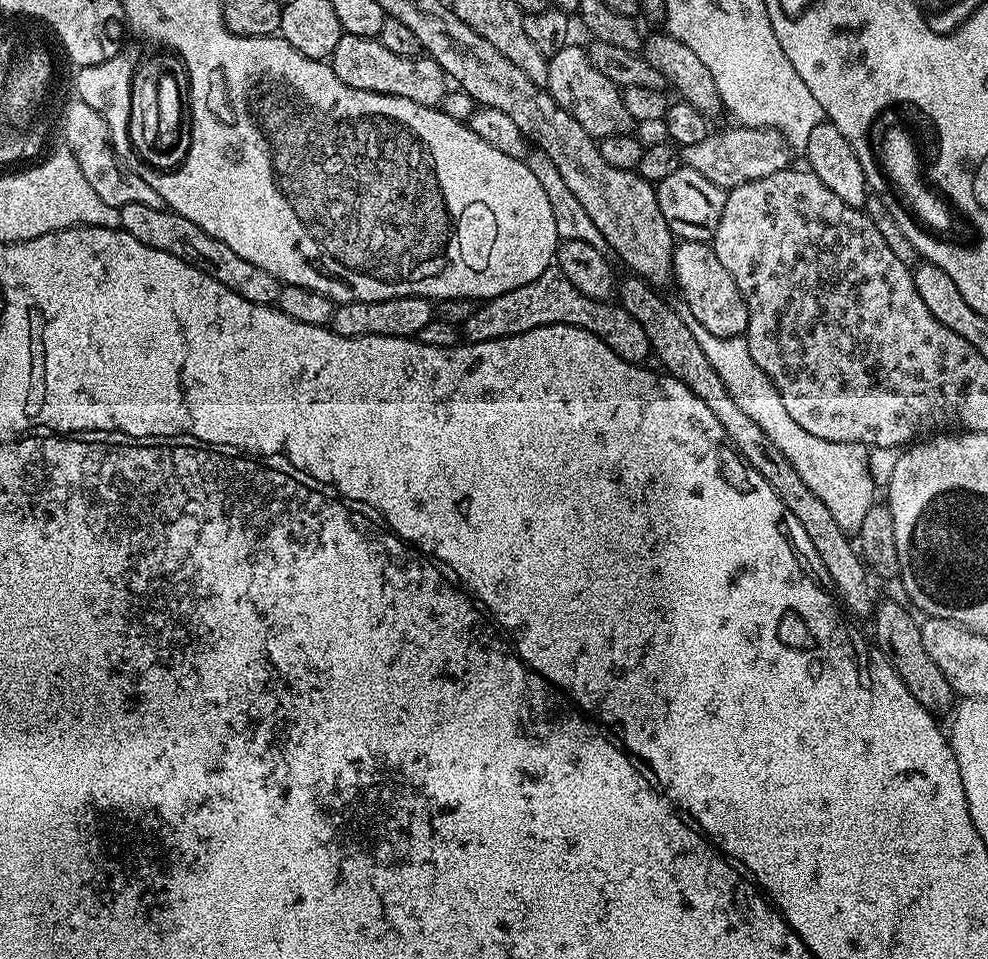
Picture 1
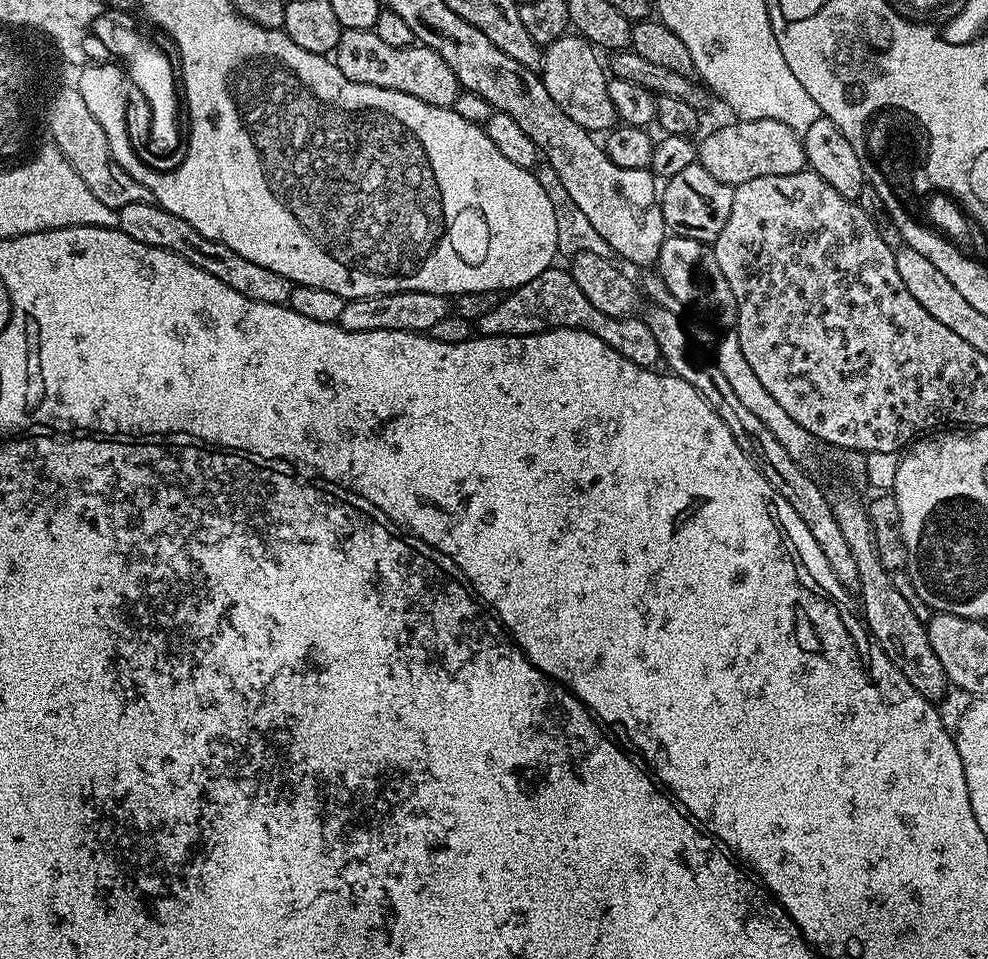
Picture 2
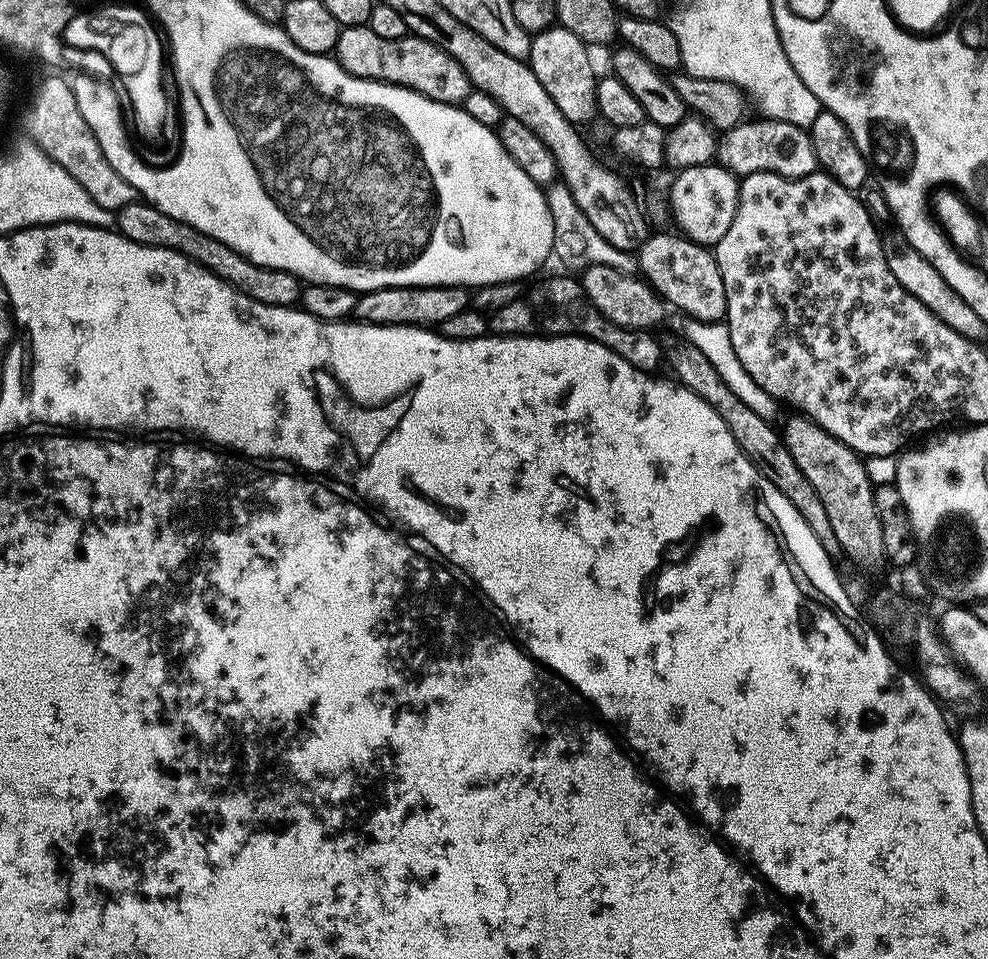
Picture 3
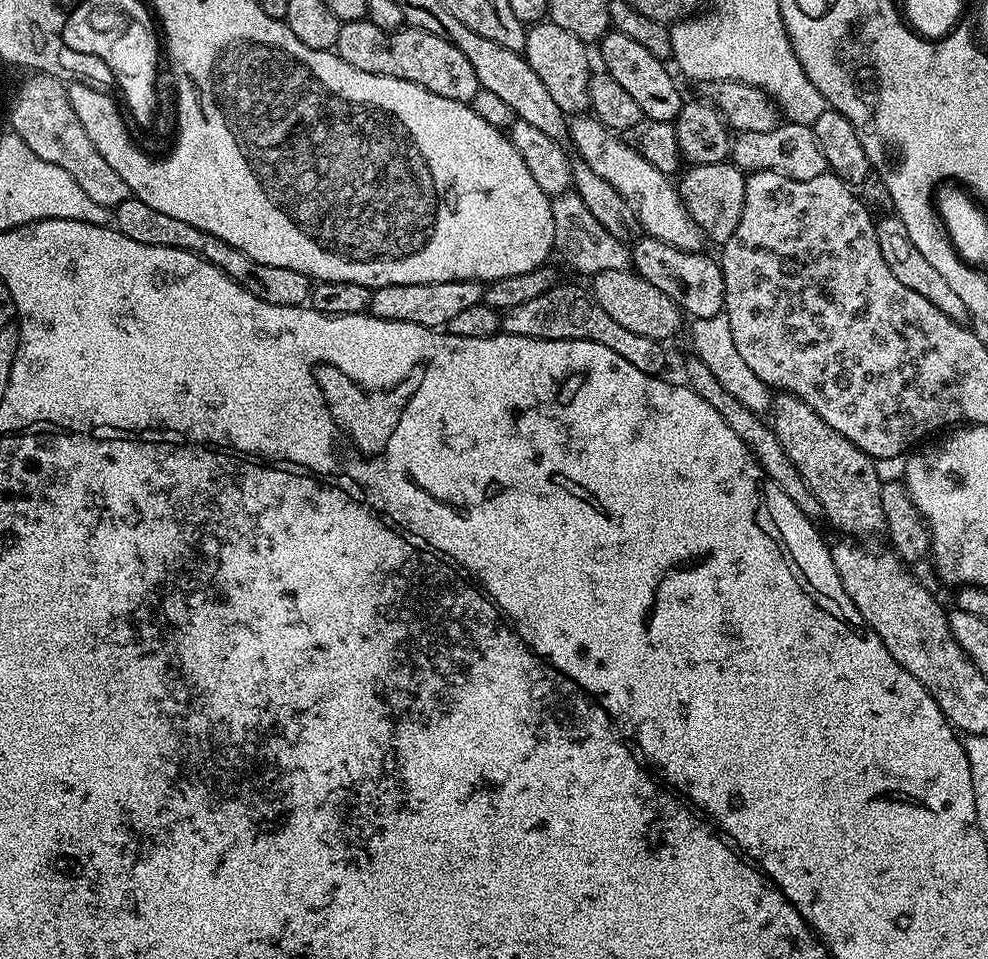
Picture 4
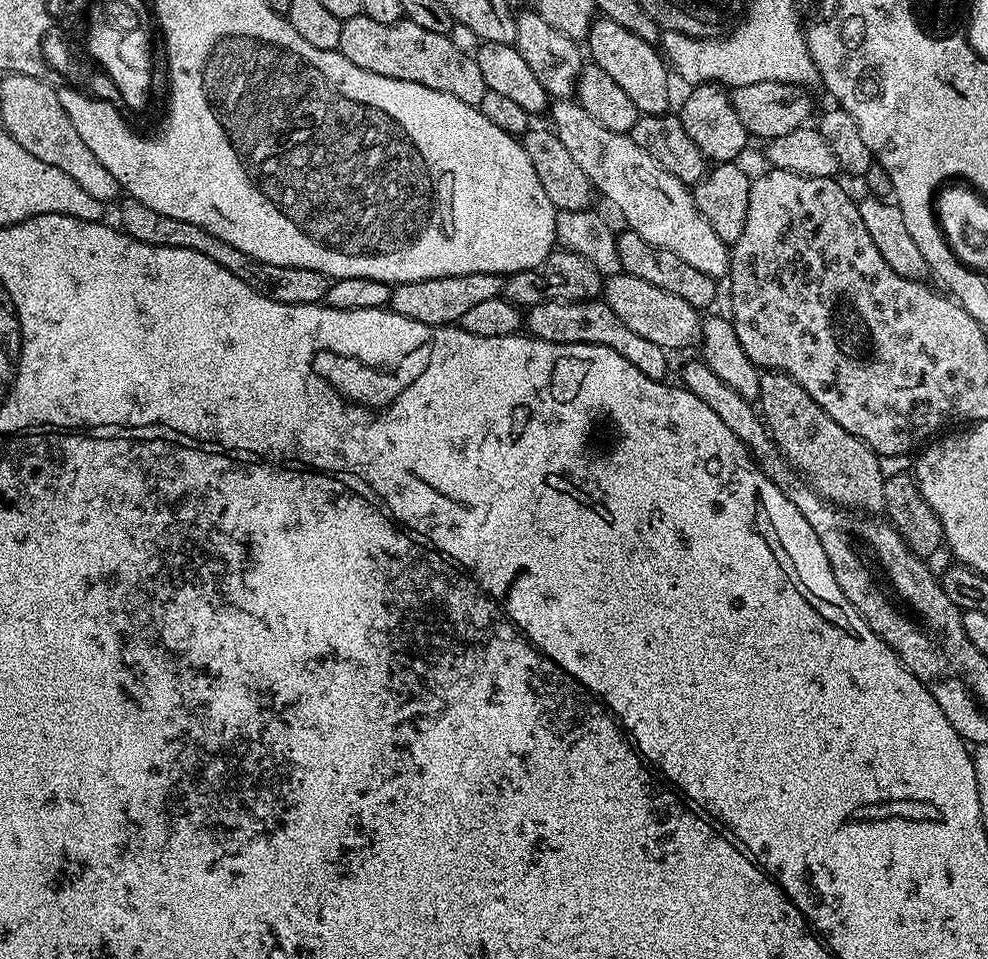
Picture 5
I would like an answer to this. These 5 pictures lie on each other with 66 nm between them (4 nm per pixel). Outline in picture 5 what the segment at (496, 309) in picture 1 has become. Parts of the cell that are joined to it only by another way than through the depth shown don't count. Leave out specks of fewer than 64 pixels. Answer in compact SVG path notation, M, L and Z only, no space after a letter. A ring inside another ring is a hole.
M603 299L594 300L551 300L535 304L526 312L527 335L538 340L554 342L555 344L597 344L614 350L614 354L622 354L630 366L638 366L646 378L664 380L668 372L669 353L659 348L654 342L642 338L642 334L634 334L614 310L604 303Z

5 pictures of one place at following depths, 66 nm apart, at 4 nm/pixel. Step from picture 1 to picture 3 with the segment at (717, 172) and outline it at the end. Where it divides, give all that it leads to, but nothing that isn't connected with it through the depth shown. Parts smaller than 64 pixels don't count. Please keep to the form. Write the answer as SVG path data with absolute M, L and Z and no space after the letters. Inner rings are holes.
M760 118L757 121L741 121L719 137L717 163L740 178L752 173L770 172L792 179L808 176L817 169L812 138L807 129L781 120Z

